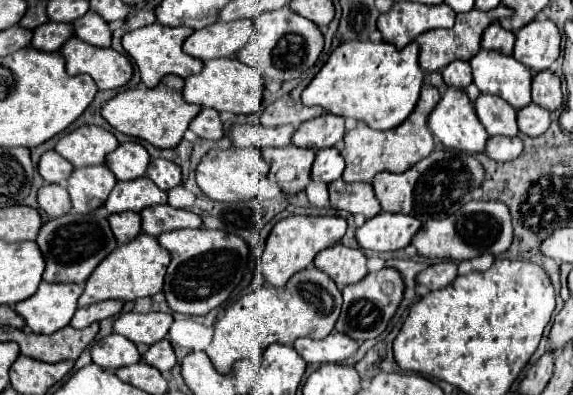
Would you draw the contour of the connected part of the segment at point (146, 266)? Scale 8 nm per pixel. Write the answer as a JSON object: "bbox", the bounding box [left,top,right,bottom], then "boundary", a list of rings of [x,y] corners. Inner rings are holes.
{"bbox":[78,234,170,306],"boundary":[[[140,234],[128,244],[120,244],[110,256],[106,256],[96,270],[90,274],[88,282],[84,284],[84,292],[78,298],[78,306],[90,306],[102,300],[138,300],[138,298],[152,298],[154,294],[162,292],[164,286],[164,274],[170,264],[170,254],[162,250],[154,236]]]}

